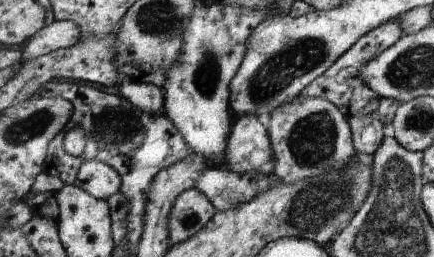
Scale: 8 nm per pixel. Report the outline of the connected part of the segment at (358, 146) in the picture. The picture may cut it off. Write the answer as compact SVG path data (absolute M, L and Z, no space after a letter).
M358 113L349 119L349 122L355 149L367 155L376 153L387 137L387 125L384 125L375 113Z

